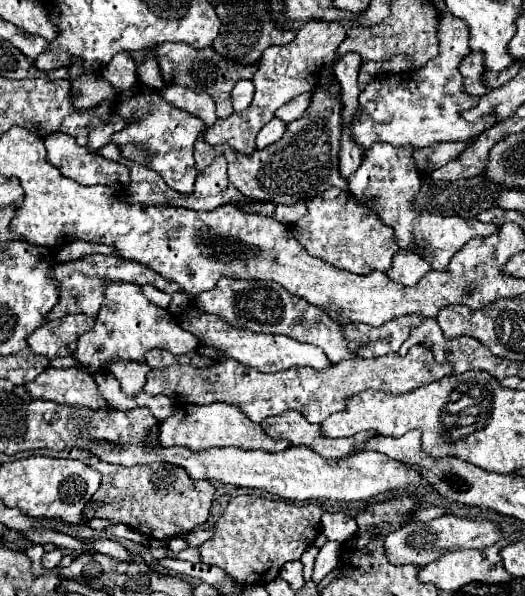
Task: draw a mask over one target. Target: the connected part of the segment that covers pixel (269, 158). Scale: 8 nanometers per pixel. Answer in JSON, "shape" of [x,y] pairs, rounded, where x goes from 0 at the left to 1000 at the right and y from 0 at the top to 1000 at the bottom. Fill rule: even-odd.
{"shape":[[[613,122],[602,146],[594,149],[590,180],[583,190],[545,210],[541,233],[530,233],[526,240],[510,243],[499,253],[488,253],[484,260],[450,260],[438,247],[404,247],[381,230],[370,247],[370,267],[373,284],[389,287],[415,260],[427,260],[434,270],[434,297],[442,310],[465,327],[484,337],[514,337],[514,341],[537,341],[556,344],[568,337],[583,337],[590,331],[610,327],[625,314],[648,314],[659,317],[659,304],[644,287],[644,250],[648,250],[648,227],[651,216],[651,166],[648,159],[629,159],[621,149],[629,122]]]}

